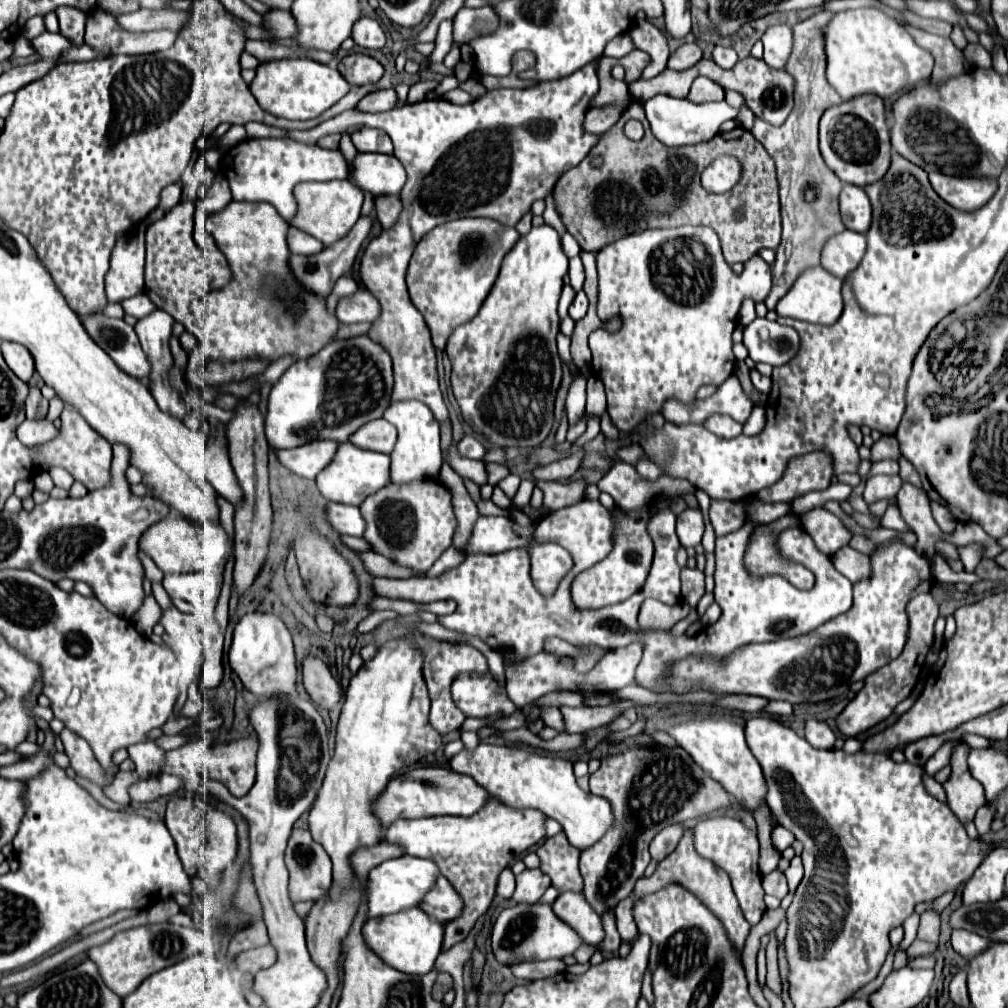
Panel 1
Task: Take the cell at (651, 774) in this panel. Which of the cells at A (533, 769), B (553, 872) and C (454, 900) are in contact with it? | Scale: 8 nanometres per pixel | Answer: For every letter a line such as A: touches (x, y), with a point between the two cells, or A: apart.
A: touches (611, 821)
B: touches (580, 872)
C: apart

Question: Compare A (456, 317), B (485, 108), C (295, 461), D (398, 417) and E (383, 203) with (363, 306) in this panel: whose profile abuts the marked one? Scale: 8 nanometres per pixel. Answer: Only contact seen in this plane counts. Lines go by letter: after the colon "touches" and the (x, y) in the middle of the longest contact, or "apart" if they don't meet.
A: apart
B: touches (378, 303)
C: apart
D: apart
E: apart

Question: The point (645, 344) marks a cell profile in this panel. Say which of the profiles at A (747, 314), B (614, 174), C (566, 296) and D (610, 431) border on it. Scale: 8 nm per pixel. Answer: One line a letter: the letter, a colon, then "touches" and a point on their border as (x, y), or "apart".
A: touches (740, 307)
B: touches (673, 227)
C: apart
D: touches (612, 421)

